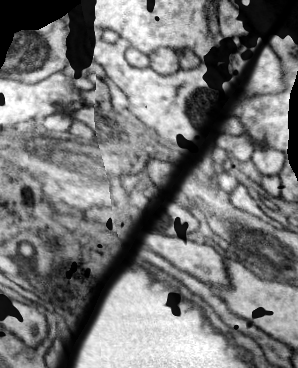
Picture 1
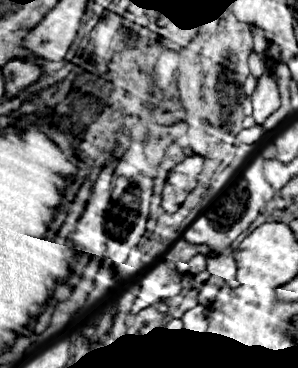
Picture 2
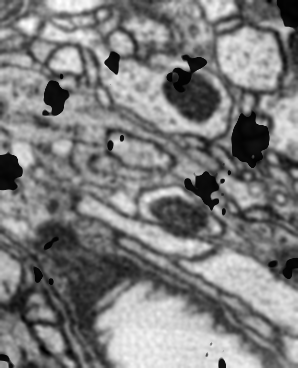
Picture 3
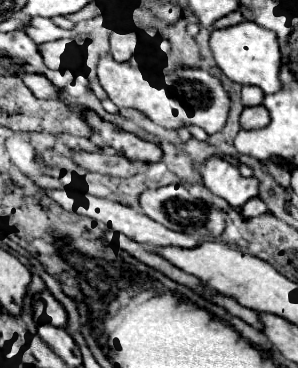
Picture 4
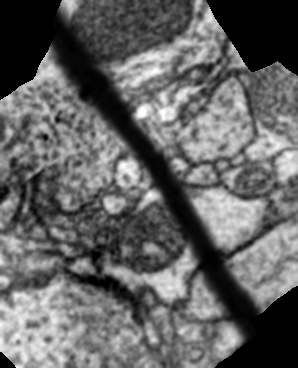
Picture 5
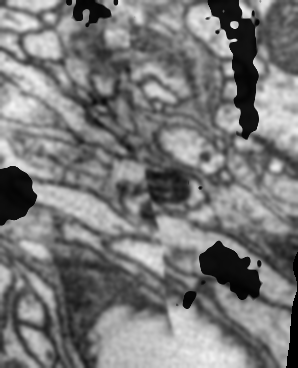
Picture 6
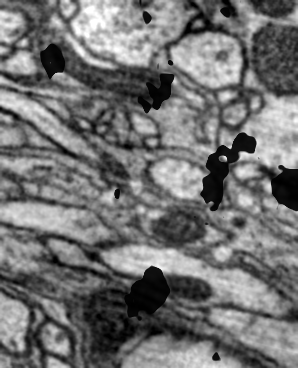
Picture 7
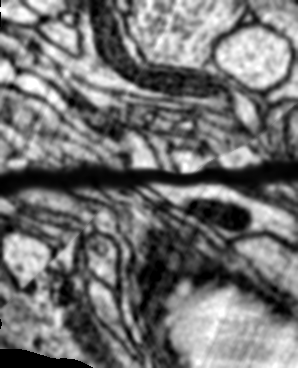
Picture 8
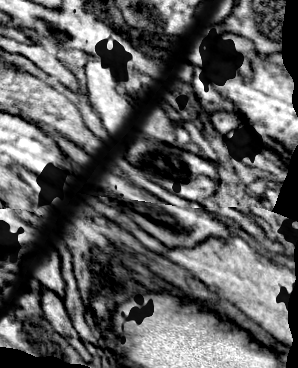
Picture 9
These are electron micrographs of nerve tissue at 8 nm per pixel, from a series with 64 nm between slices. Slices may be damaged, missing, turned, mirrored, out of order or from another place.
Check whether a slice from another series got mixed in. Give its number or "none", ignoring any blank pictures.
5

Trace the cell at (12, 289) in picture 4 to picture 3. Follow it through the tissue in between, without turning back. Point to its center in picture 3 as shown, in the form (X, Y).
(4, 275)

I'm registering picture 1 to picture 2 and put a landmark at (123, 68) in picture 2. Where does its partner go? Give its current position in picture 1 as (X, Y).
(57, 258)

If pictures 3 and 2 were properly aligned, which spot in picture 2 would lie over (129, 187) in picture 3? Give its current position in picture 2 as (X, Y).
(150, 170)

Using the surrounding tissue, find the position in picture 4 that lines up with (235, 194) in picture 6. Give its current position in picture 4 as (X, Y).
(262, 215)

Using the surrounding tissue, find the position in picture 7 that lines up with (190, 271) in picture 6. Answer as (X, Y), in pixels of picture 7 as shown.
(208, 308)

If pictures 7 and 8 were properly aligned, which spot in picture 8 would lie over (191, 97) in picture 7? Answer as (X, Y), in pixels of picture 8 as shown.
(233, 99)

